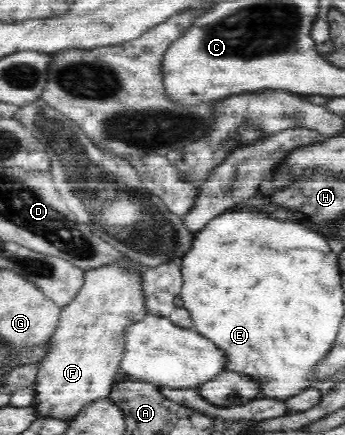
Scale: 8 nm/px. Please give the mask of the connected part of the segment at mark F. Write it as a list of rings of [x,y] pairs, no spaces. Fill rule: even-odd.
[[[116,264],[103,265],[102,268],[87,269],[84,272],[84,283],[76,297],[63,307],[59,325],[48,339],[48,349],[45,350],[44,359],[40,361],[40,369],[37,370],[34,400],[38,407],[38,417],[75,419],[88,404],[108,399],[116,385],[115,379],[121,373],[120,363],[125,347],[124,329],[149,315],[144,306],[141,276],[138,271],[125,271]]]

